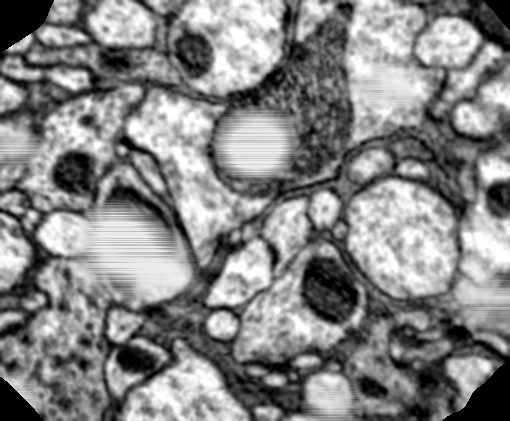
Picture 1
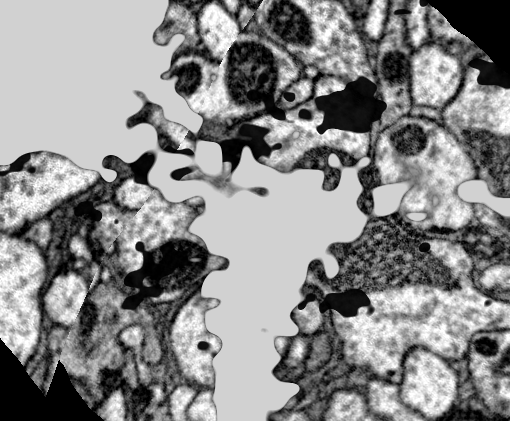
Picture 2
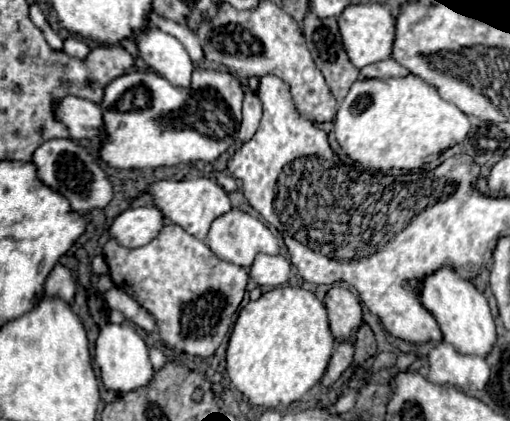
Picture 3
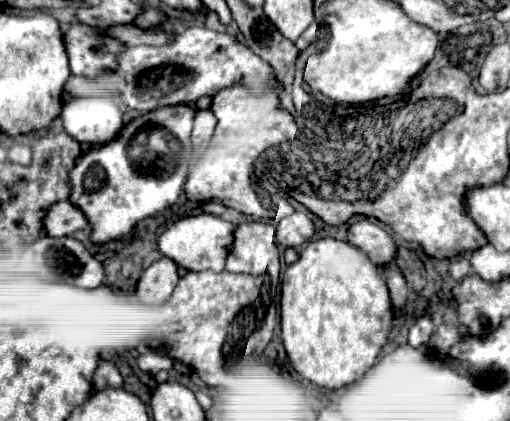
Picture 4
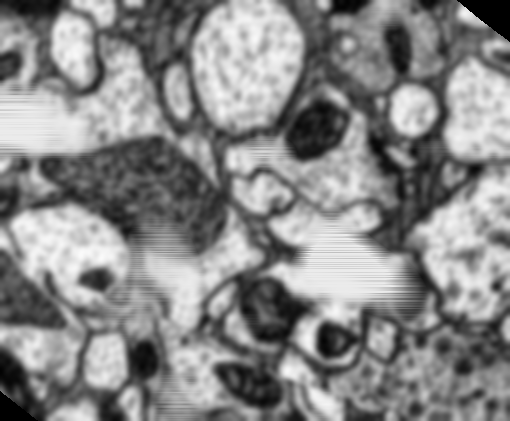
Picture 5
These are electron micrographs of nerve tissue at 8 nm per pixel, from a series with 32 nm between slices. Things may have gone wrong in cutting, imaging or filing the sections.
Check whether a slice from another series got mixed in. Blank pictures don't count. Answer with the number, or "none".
none

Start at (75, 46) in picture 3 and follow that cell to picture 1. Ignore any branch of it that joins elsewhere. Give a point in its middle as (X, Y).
(33, 300)

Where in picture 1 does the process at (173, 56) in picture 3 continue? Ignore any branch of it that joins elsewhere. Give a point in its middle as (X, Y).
(66, 233)

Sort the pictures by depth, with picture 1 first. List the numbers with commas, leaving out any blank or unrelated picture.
1, 2, 4, 5, 3

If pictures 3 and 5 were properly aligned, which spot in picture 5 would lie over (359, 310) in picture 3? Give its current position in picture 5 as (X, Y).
(161, 79)

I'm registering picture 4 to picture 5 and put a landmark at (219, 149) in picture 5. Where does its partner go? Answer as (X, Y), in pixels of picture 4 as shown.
(316, 225)

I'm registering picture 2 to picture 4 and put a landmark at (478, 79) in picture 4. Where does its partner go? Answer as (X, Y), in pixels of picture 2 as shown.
(476, 275)

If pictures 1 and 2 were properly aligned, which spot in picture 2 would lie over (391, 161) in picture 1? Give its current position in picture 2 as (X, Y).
(309, 329)

